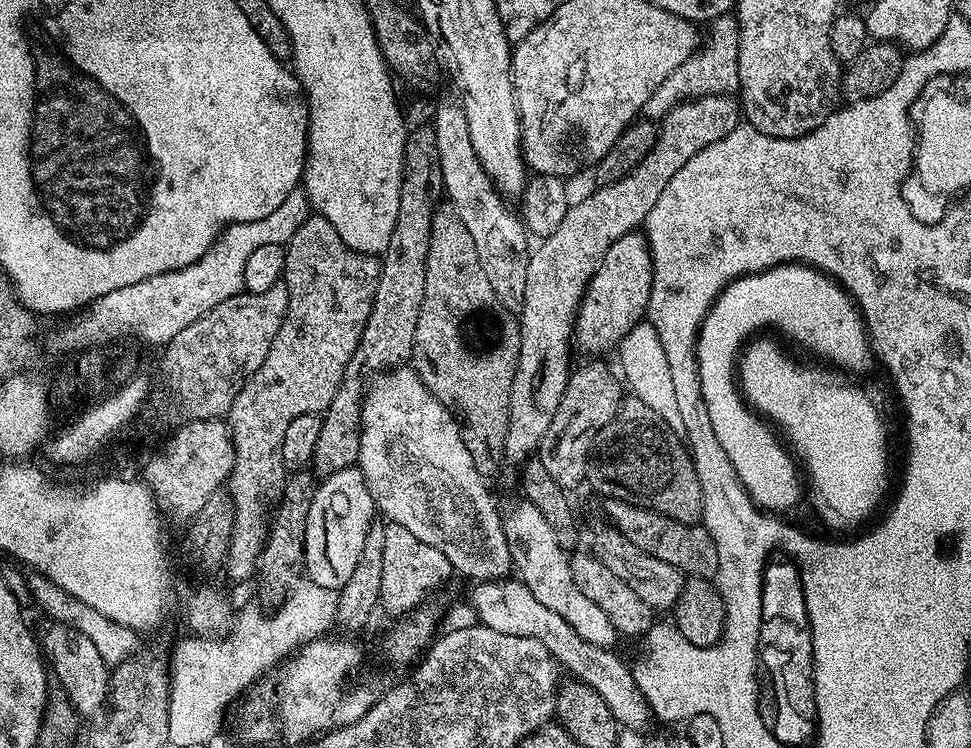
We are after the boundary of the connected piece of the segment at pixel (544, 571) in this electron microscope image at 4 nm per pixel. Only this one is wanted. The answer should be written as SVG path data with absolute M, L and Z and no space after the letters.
M521 499L519 503L503 517L504 533L512 546L515 575L534 594L534 598L569 622L586 642L611 649L615 640L618 640L614 622L610 622L605 612L599 606L594 606L594 602L590 602L590 598L586 598L582 590L578 590L574 574L570 574L569 553L558 542L558 538L554 538L554 530L550 530L546 518L542 518L542 510L538 510L538 506L526 499Z

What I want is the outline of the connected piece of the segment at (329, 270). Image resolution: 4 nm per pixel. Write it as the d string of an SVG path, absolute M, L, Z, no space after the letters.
M319 214L309 215L308 220L294 230L290 243L284 248L282 282L288 288L286 318L282 318L274 342L270 342L266 362L262 362L262 366L258 366L256 373L242 386L226 417L234 446L234 466L226 481L226 491L236 508L236 525L226 561L228 576L232 580L244 580L251 572L253 575L257 571L266 539L266 520L260 517L260 508L279 493L286 475L282 462L282 434L286 434L286 426L290 426L294 418L302 414L322 414L330 406L366 326L379 277L380 260L347 248L338 238L334 226Z

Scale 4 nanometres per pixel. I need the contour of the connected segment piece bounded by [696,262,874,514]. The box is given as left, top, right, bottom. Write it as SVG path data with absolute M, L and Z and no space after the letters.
M799 262L779 264L777 268L753 272L751 276L742 276L739 280L732 281L724 287L724 291L706 314L700 327L700 337L696 340L696 357L700 363L702 398L706 398L706 410L710 410L710 423L714 425L714 434L718 434L718 442L722 442L722 450L726 450L726 458L730 458L753 504L769 513L780 514L783 513L783 508L792 508L800 500L802 476L798 471L797 461L793 453L782 443L781 437L761 417L751 412L748 405L736 400L736 392L732 392L732 352L736 352L736 344L740 344L740 336L747 336L760 327L776 328L780 335L791 341L793 345L801 349L809 348L814 355L821 356L816 358L848 374L866 371L871 364L874 364L874 353L868 339L868 329L864 326L864 317L861 316L851 295L845 292L831 276Z

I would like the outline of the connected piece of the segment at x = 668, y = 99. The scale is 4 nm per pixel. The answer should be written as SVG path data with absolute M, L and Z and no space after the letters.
M735 15L719 16L717 20L711 21L706 28L706 39L701 43L699 49L693 52L686 62L662 82L646 98L642 109L643 115L653 122L663 120L665 114L675 104L684 100L691 100L693 96L727 96L740 91L740 79L738 78L738 42L740 41L740 22Z

